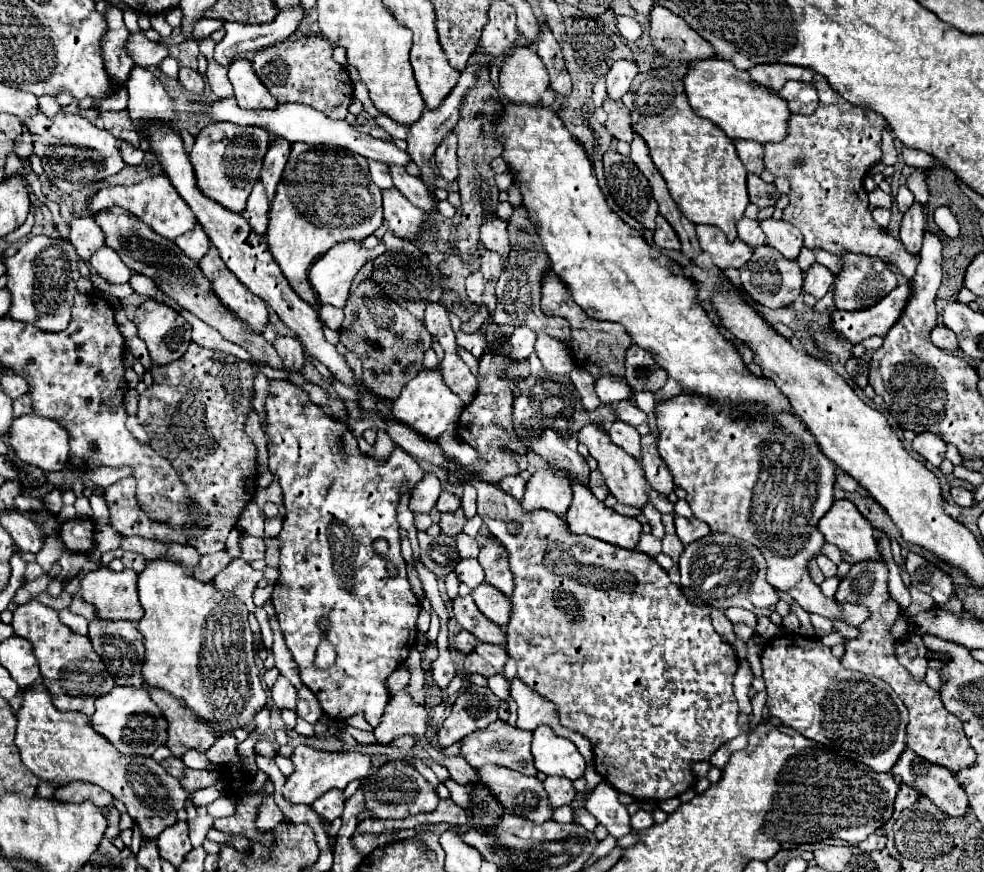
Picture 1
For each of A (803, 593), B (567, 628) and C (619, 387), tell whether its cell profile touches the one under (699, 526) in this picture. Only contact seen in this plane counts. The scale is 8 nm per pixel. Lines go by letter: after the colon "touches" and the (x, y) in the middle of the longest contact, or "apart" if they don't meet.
A: touches (704, 521)
B: apart
C: apart

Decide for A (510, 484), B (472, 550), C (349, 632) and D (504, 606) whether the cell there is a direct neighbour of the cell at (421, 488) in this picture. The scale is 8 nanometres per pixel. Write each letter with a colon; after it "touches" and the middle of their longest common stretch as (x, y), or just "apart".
A: apart
B: apart
C: touches (417, 481)
D: apart

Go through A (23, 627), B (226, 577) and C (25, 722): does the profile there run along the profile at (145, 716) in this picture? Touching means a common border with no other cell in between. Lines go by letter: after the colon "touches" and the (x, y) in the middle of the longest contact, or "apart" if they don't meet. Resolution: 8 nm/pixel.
A: touches (100, 696)
B: apart
C: touches (99, 733)

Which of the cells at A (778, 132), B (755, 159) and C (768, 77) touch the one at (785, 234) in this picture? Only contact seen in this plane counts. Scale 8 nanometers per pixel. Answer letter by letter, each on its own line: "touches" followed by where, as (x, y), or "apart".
A: apart
B: apart
C: touches (797, 228)

